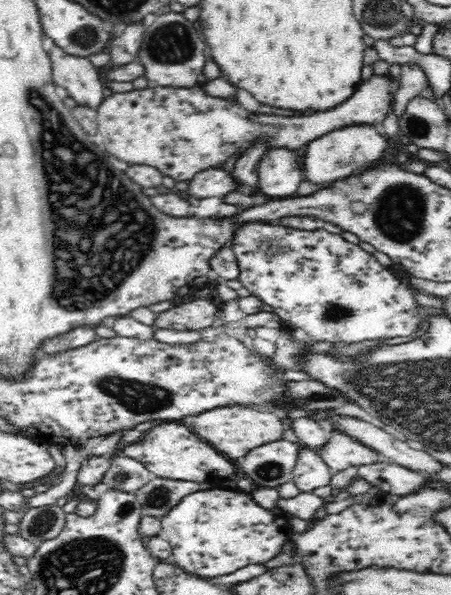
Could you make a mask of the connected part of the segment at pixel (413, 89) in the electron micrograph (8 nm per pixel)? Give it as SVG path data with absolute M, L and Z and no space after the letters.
M409 63L401 67L400 87L395 93L394 114L399 118L404 115L407 105L412 98L421 97L423 88L427 87L427 77L421 67Z

